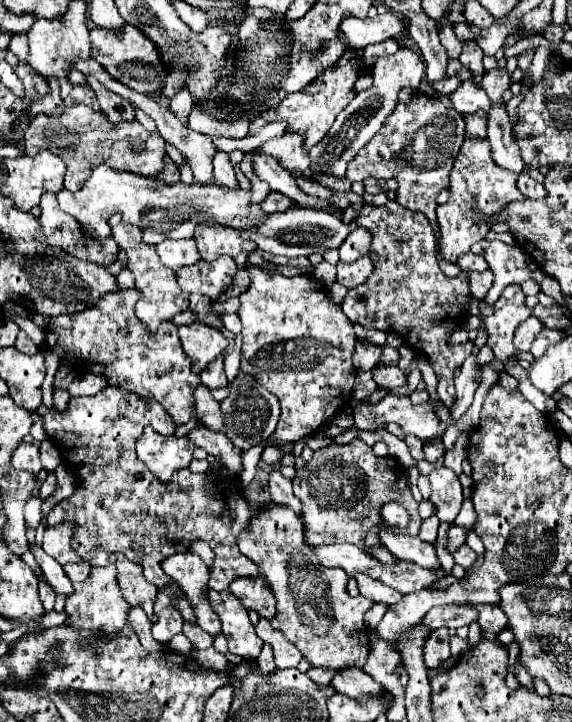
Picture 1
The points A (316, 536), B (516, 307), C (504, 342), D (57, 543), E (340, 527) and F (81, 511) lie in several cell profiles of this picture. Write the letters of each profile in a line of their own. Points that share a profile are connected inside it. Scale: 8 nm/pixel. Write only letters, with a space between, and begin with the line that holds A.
A E
B C
D
F

